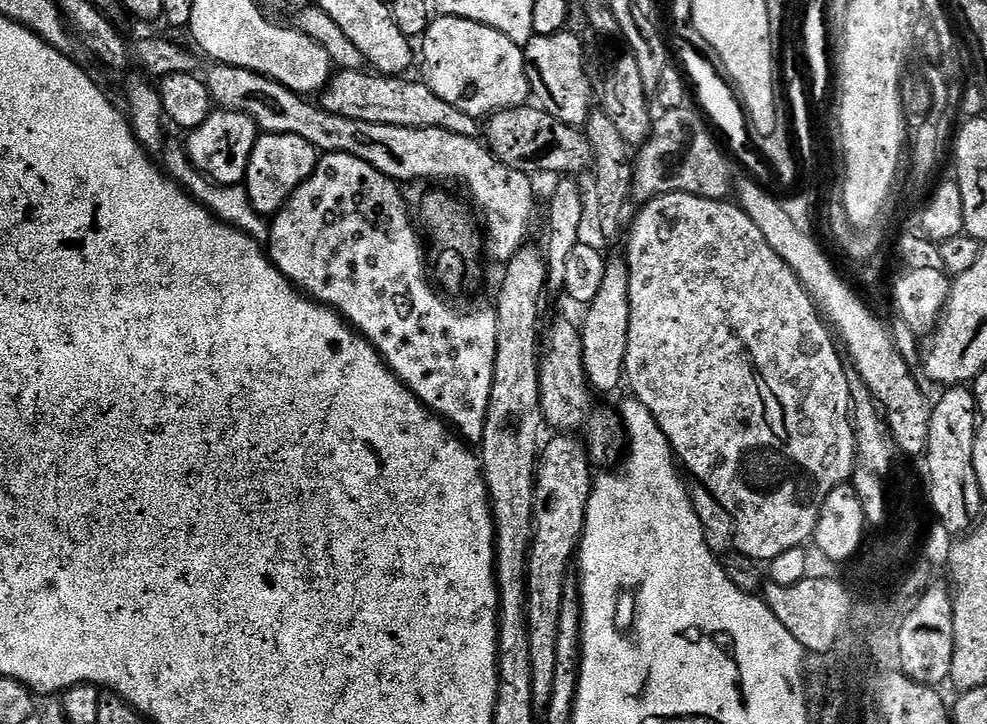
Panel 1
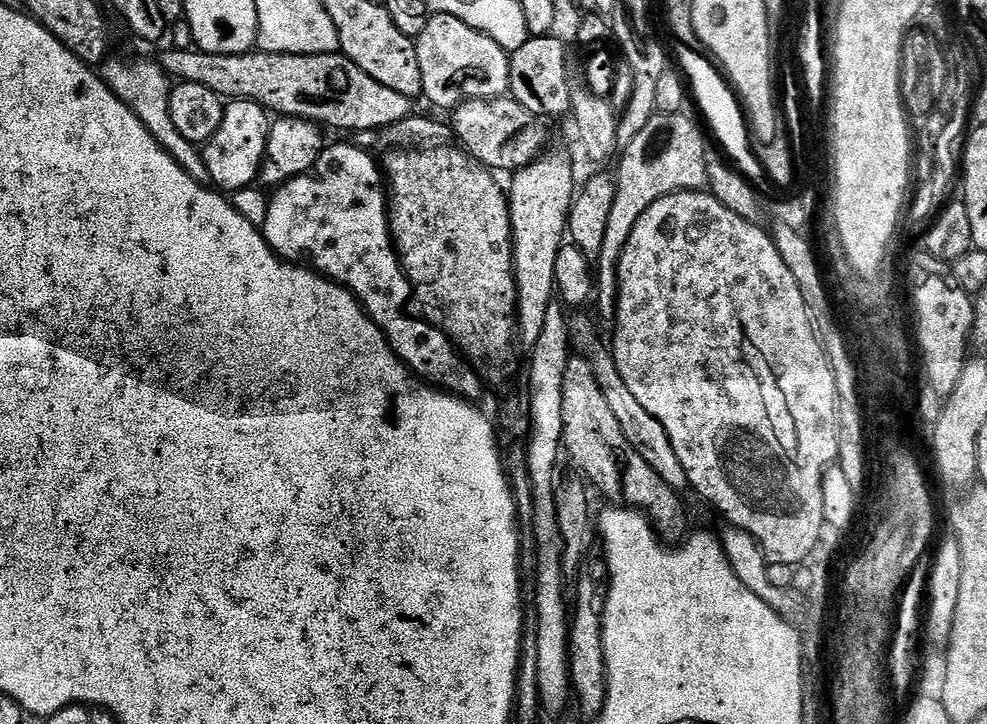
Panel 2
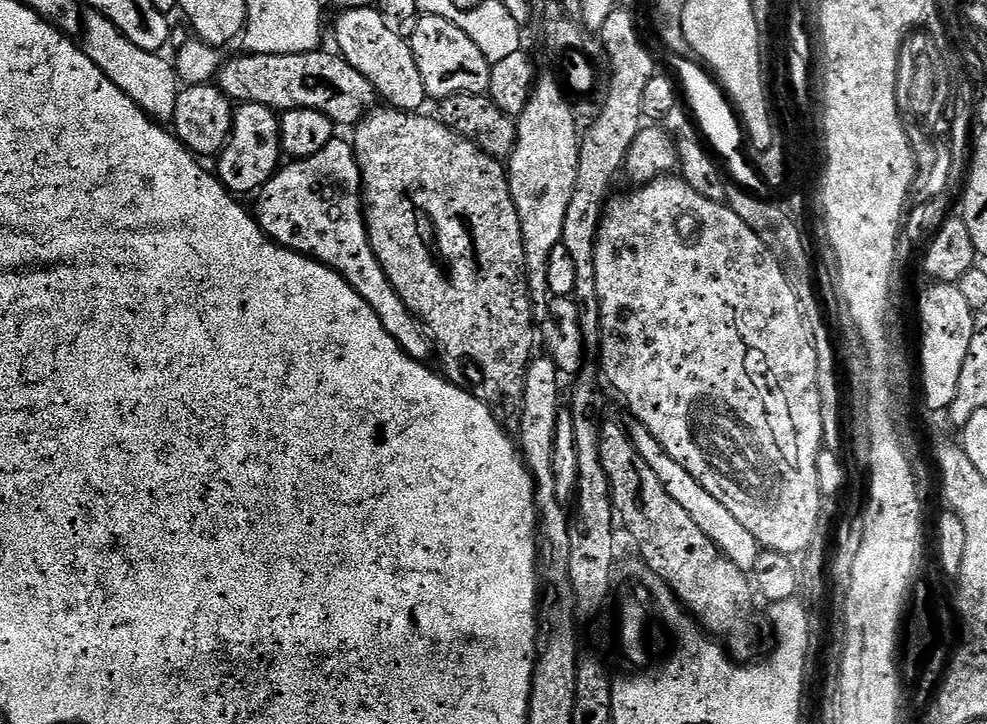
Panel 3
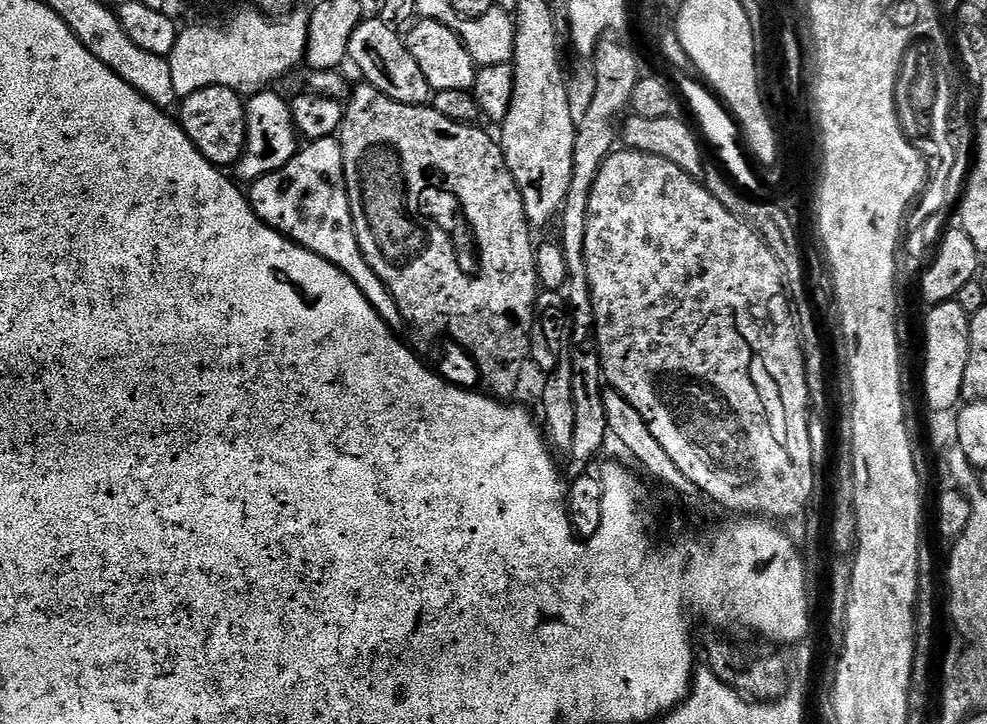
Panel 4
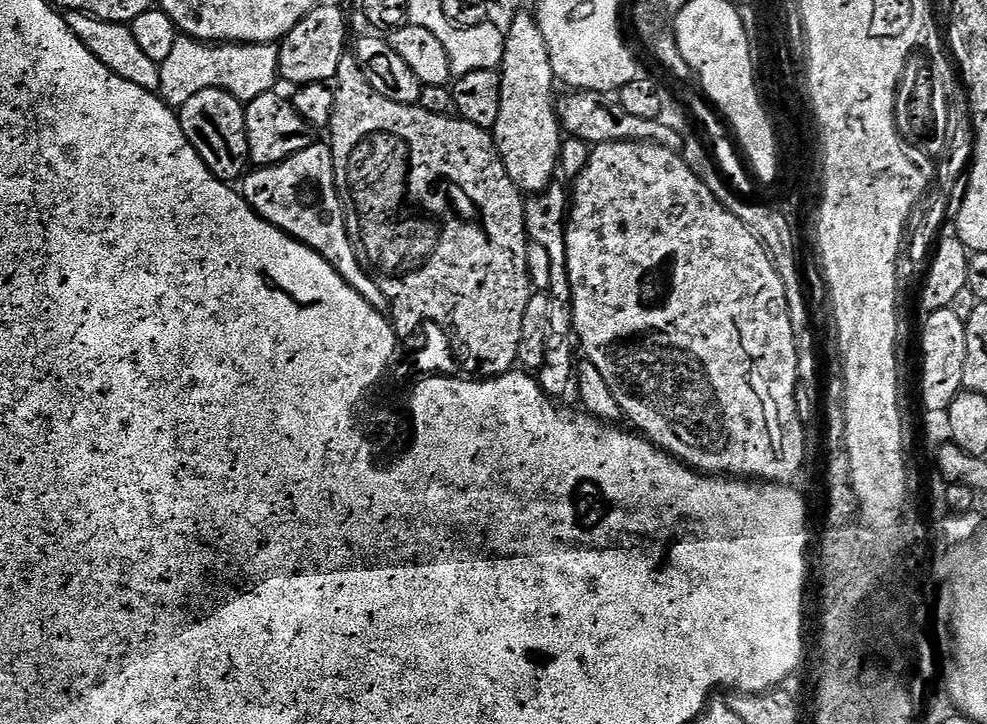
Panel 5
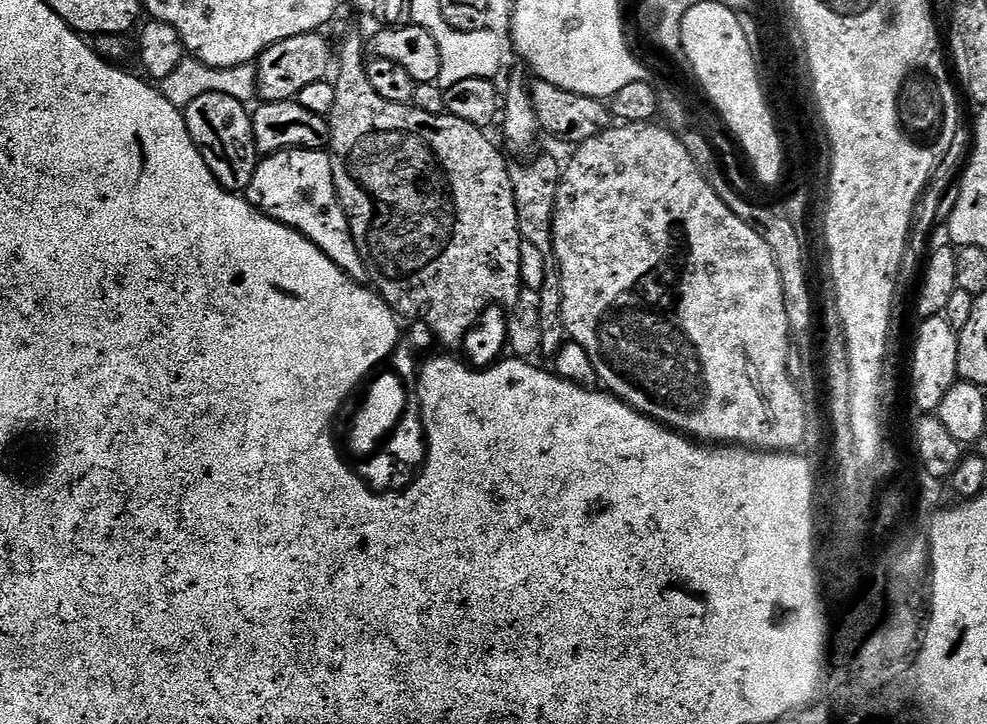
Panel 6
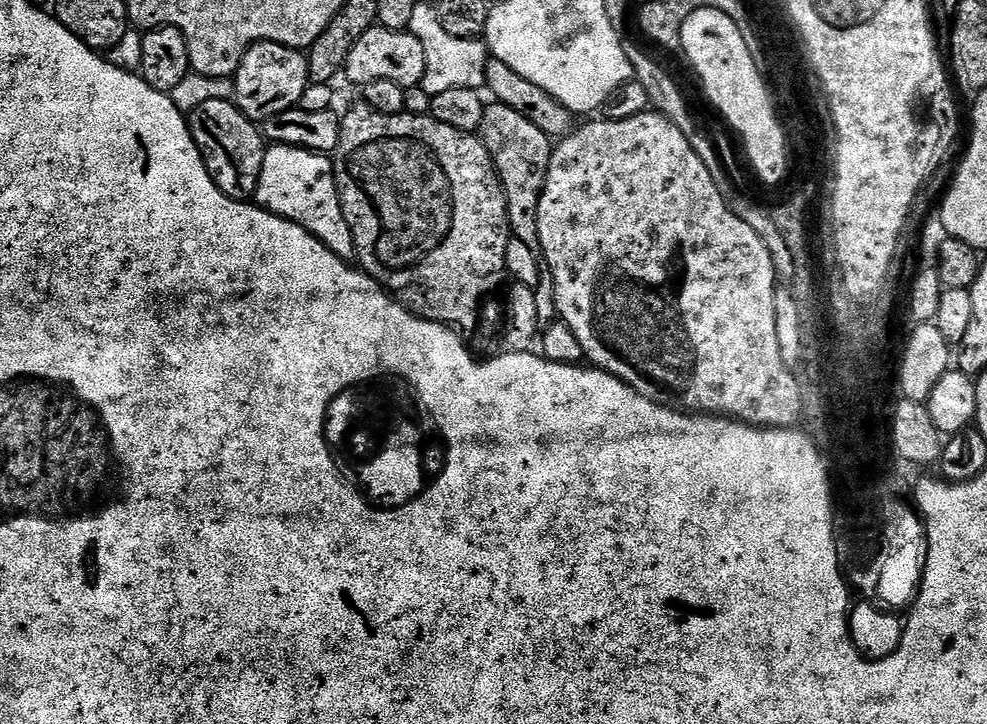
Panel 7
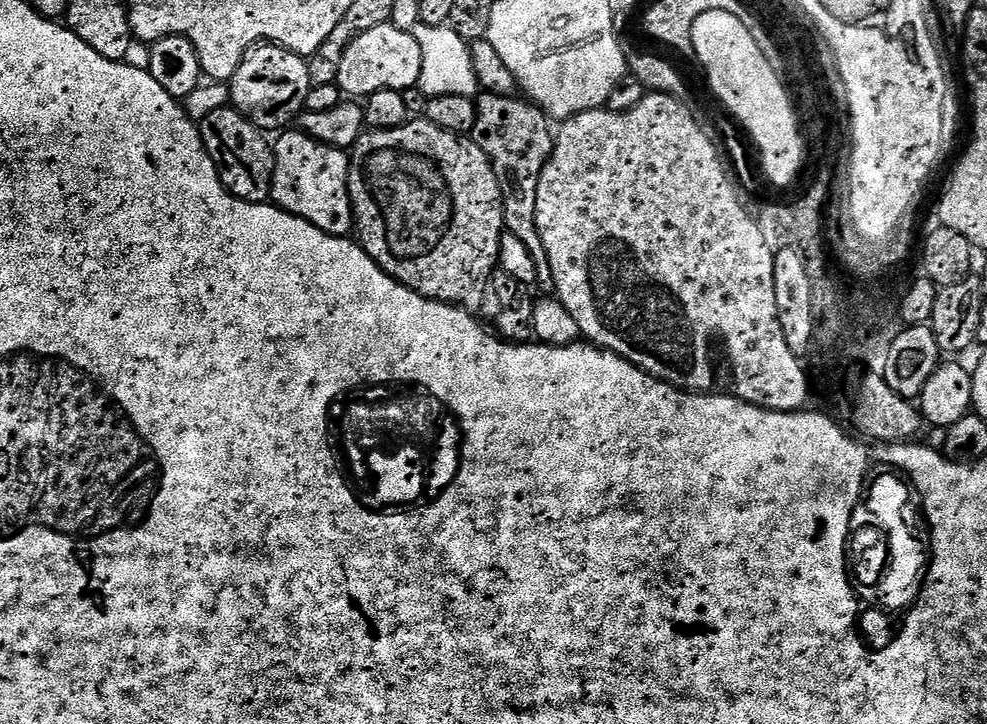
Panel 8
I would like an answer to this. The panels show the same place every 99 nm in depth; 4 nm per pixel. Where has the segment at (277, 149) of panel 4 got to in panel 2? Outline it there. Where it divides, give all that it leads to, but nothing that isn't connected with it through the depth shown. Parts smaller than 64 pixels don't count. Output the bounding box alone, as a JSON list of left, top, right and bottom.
[202,99,273,194]

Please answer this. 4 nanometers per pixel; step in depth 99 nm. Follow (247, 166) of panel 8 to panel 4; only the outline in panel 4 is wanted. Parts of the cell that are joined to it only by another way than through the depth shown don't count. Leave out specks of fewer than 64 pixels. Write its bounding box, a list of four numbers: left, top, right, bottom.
[178,85,246,170]

